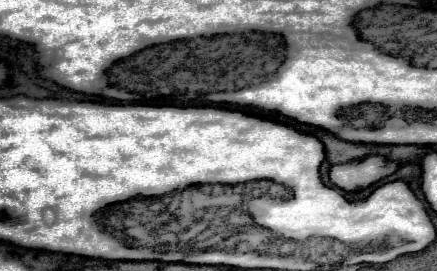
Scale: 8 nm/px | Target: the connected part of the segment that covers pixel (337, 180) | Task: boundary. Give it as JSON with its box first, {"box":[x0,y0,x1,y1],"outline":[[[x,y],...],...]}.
{"box":[330,157,396,191],"outline":[[[366,157],[362,161],[352,161],[346,165],[334,165],[330,169],[330,179],[336,187],[344,191],[354,191],[364,189],[394,171],[396,165],[390,165],[384,157]]]}

